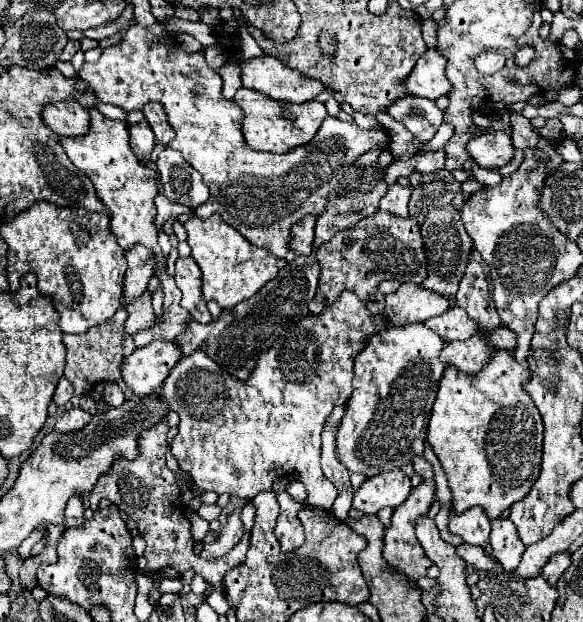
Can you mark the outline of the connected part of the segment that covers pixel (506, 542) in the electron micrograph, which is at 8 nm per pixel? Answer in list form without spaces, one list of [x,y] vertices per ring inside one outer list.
[[[502,517],[492,521],[490,545],[492,545],[492,555],[504,567],[504,571],[514,571],[526,549],[524,543],[520,543],[520,539],[516,535],[514,523],[510,519],[502,519]]]

